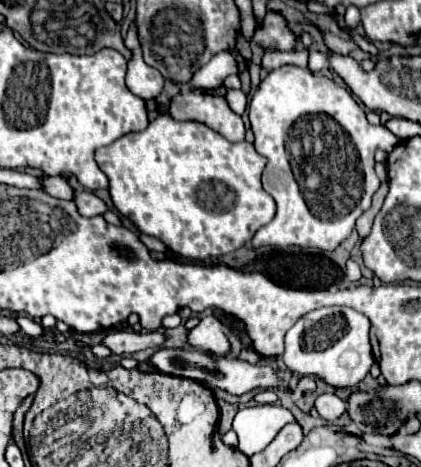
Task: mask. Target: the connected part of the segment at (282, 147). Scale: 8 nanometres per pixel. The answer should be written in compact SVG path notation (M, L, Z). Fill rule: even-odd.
M281 66L261 80L249 104L249 120L255 134L255 150L267 158L261 176L263 190L277 202L275 218L253 236L251 246L297 244L303 248L335 250L345 238L349 238L357 218L371 206L371 196L379 188L373 154L377 148L393 150L399 138L395 138L385 126L369 124L363 108L353 100L347 88L299 66Z

